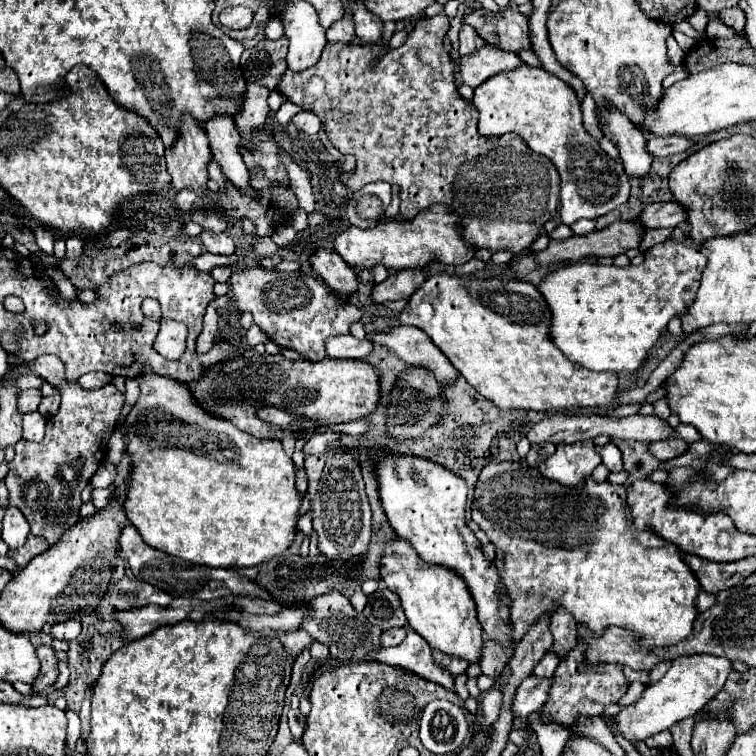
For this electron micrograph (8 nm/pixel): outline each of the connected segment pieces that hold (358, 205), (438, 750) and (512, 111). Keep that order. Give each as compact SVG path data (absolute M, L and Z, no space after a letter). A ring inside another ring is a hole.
M373 182L353 192L347 206L347 218L353 226L373 228L381 222L381 210L387 210L391 202L391 186L385 182Z
M433 700L421 712L421 744L433 754L451 754L463 746L469 724L463 710L449 700Z
M521 64L513 70L503 70L499 74L491 76L491 78L487 78L483 84L479 84L475 88L475 96L473 96L471 104L479 112L479 118L477 118L479 134L501 136L501 134L507 134L507 132L515 132L527 142L527 146L531 150L547 156L557 166L557 170L561 174L561 208L559 208L559 214L561 214L563 224L571 226L573 222L577 222L581 218L595 220L595 218L615 210L619 204L627 202L627 198L629 198L629 178L625 174L623 164L619 160L609 158L607 152L601 150L599 142L585 132L583 120L581 120L581 106L579 106L575 92L563 80L559 80L555 74L551 74L543 68L527 66L527 64Z

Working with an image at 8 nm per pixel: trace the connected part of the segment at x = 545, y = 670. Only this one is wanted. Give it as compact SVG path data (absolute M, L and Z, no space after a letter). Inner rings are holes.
M547 650L545 656L541 658L541 662L535 666L533 676L537 676L537 678L551 678L551 674L555 672L559 660L561 660L561 658L559 658L553 650Z

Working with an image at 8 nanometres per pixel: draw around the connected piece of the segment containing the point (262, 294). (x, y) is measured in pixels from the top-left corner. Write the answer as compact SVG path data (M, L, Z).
M265 268L235 270L231 276L231 300L241 312L251 312L255 324L263 328L271 342L301 352L307 360L319 362L323 358L323 342L329 336L349 334L353 322L363 318L363 310L339 300L329 288L301 272L275 272Z

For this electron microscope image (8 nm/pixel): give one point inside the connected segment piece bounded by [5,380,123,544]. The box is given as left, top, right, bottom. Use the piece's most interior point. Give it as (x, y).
(45, 480)

